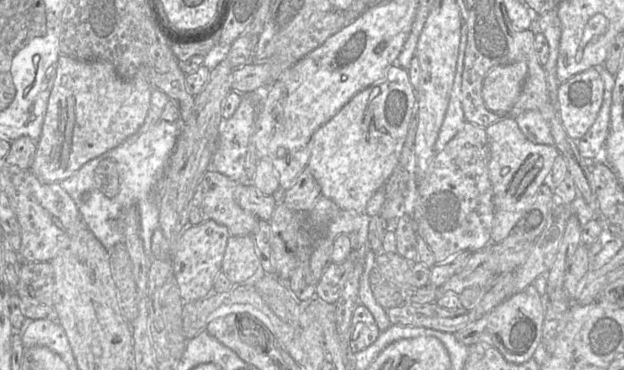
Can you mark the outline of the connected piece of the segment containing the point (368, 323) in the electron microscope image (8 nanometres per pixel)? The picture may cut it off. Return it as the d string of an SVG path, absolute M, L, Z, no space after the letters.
M359 303L355 308L350 326L349 349L355 354L373 344L381 330L366 306Z

